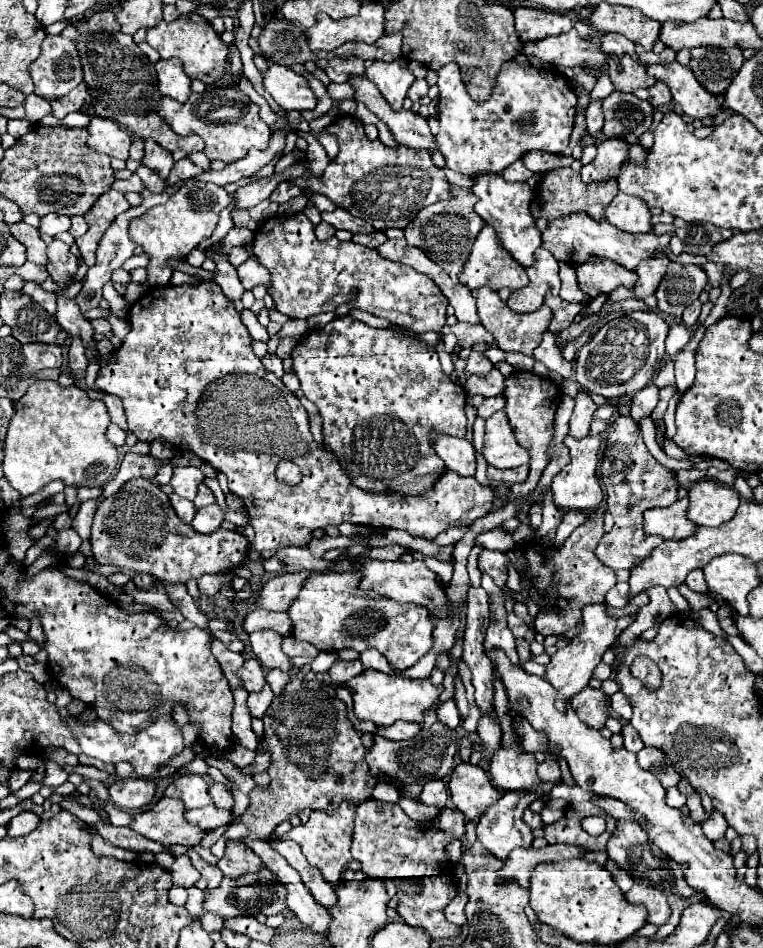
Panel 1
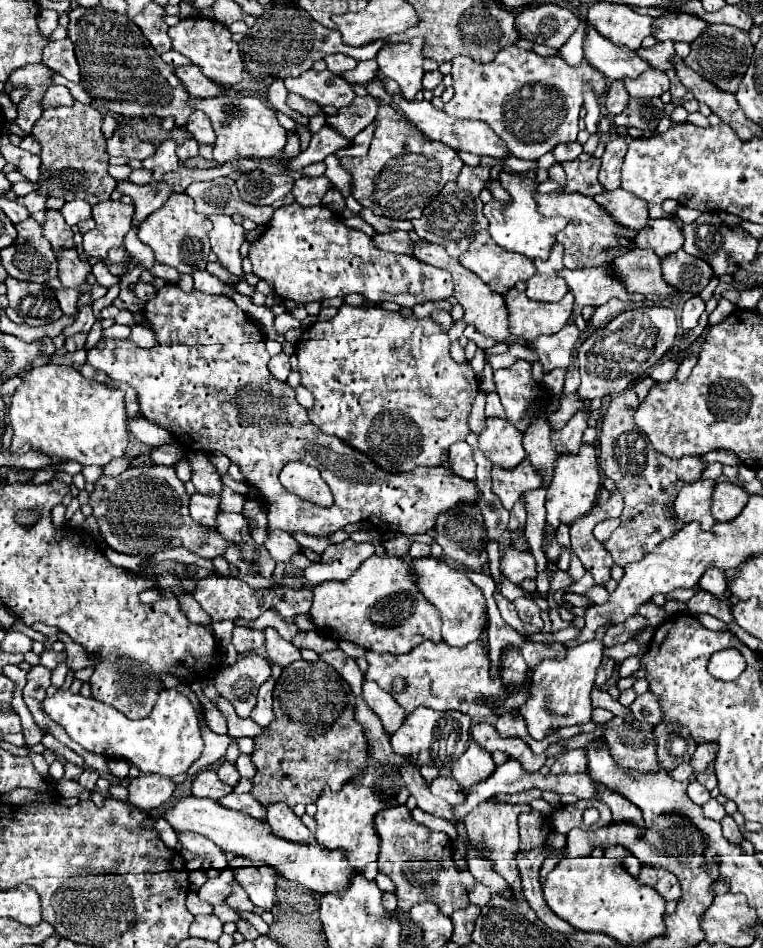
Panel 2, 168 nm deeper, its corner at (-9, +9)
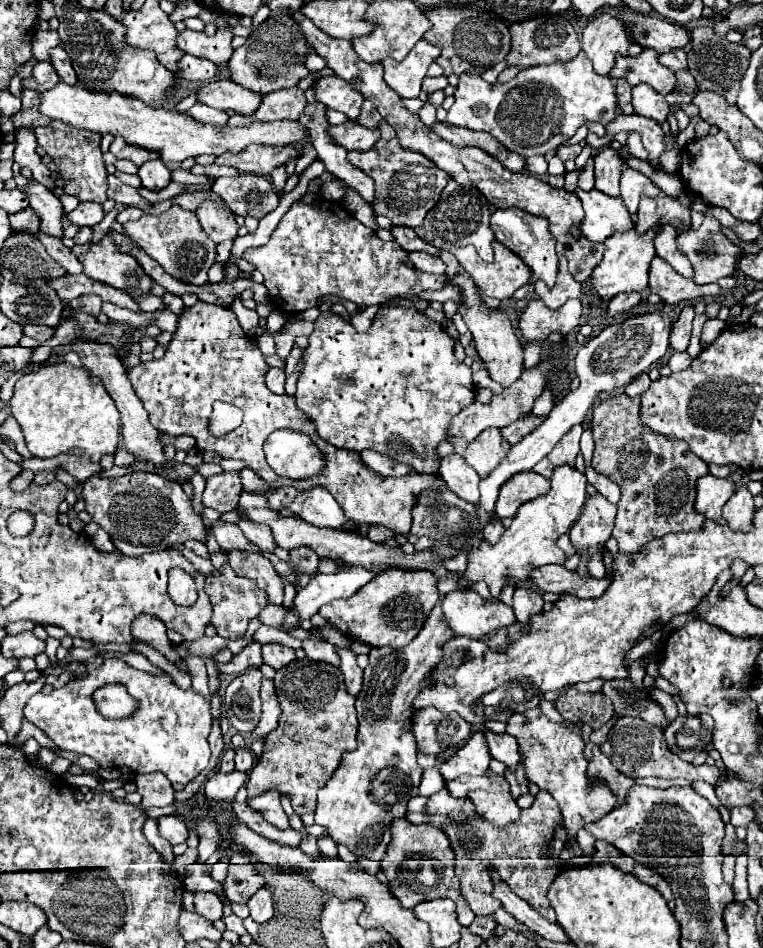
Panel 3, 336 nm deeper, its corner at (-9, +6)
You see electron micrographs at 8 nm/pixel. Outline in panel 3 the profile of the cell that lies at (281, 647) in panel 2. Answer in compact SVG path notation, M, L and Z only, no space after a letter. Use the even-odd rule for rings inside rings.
M265 643L263 645L263 661L267 665L271 665L273 669L281 669L285 665L289 665L295 659L295 651L279 645L279 643Z

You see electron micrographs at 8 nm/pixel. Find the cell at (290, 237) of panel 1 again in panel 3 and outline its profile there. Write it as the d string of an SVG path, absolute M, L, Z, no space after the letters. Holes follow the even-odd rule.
M319 201L319 203L293 203L291 209L283 215L277 229L273 231L267 245L257 249L247 249L243 259L249 261L255 269L259 269L265 277L265 287L269 289L271 301L289 315L297 315L309 307L317 305L317 299L323 295L335 295L341 299L349 299L359 307L381 305L395 297L417 297L423 291L439 291L447 285L445 275L421 273L407 259L407 253L397 247L393 241L381 241L373 229L359 223L347 209L339 203Z

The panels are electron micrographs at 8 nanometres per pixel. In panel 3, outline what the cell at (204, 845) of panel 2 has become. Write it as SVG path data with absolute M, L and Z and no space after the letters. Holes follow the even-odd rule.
M167 815L167 817L159 817L159 833L171 843L171 845L179 845L179 843L187 843L189 831L185 827L185 823L175 817L175 815Z

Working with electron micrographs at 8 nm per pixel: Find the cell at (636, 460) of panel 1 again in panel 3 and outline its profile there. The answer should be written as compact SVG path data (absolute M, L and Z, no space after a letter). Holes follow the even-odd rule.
M625 393L615 395L611 399L605 399L601 405L593 409L591 419L591 431L595 437L595 453L593 453L593 469L611 481L615 481L621 489L621 501L619 513L613 527L613 537L619 543L619 553L633 555L641 551L641 547L665 533L679 533L679 531L695 531L701 529L701 523L705 521L703 515L695 513L693 499L695 499L695 481L699 477L709 475L709 467L703 459L697 459L689 451L687 443L661 439L661 435L653 435L647 427L639 423L639 397L629 397Z

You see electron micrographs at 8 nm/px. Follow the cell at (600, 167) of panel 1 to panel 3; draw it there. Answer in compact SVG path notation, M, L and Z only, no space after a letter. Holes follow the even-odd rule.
M605 147L595 155L595 189L603 191L609 197L619 197L619 179L621 179L623 159L617 149Z

